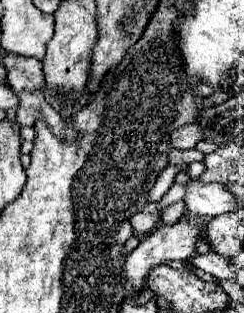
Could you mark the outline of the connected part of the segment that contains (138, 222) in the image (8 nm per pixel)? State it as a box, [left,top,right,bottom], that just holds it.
[131,209,165,239]

